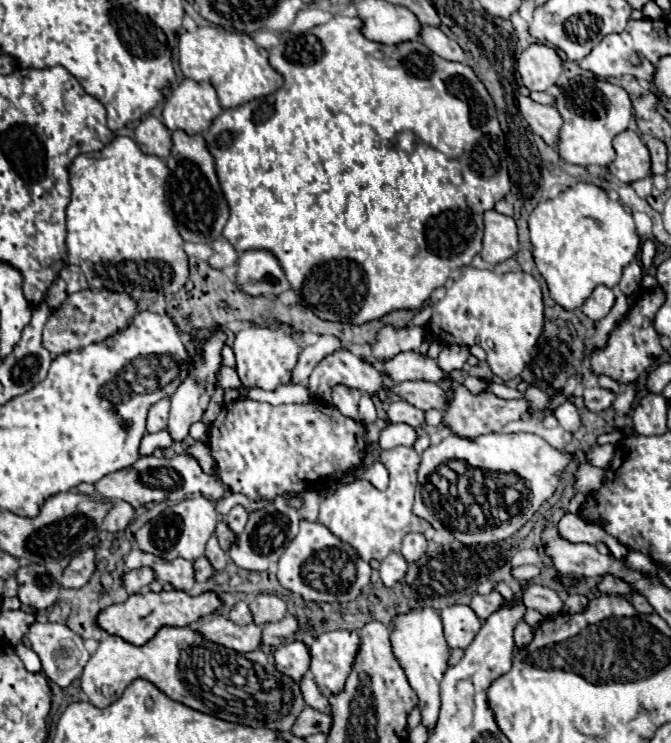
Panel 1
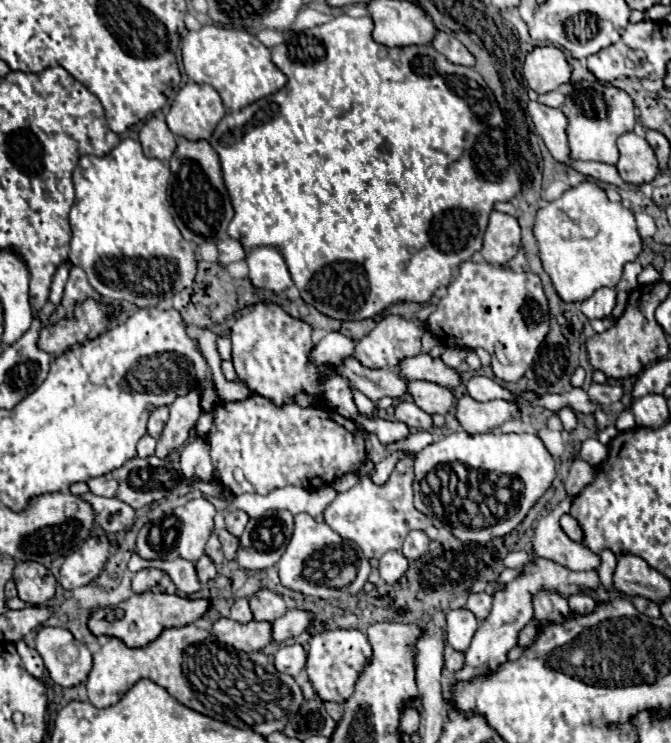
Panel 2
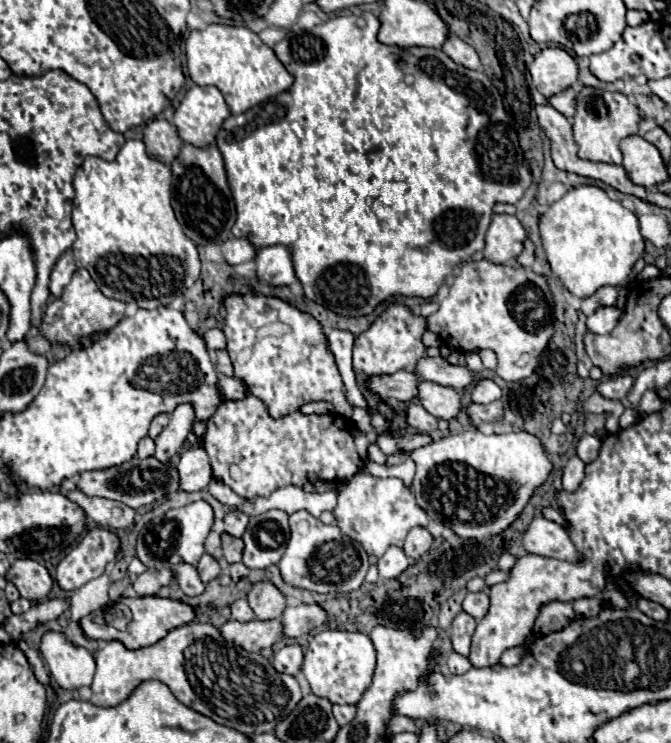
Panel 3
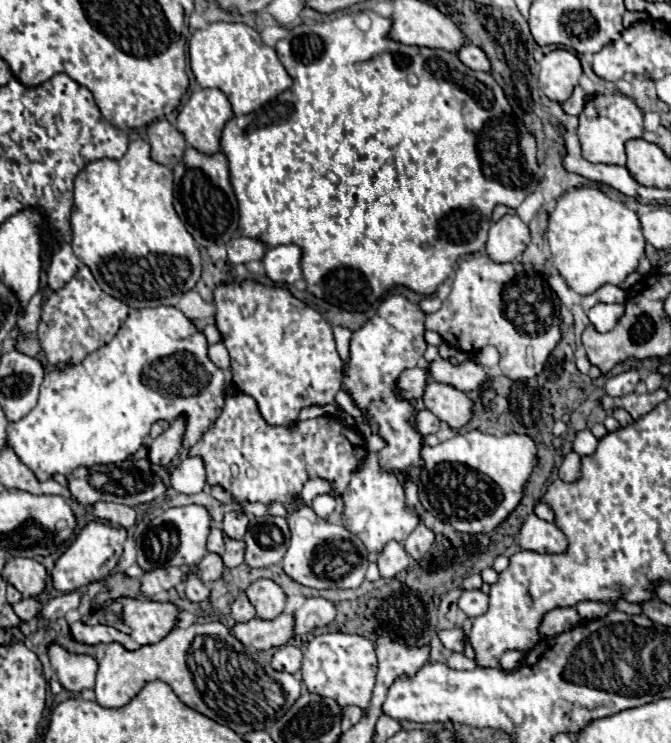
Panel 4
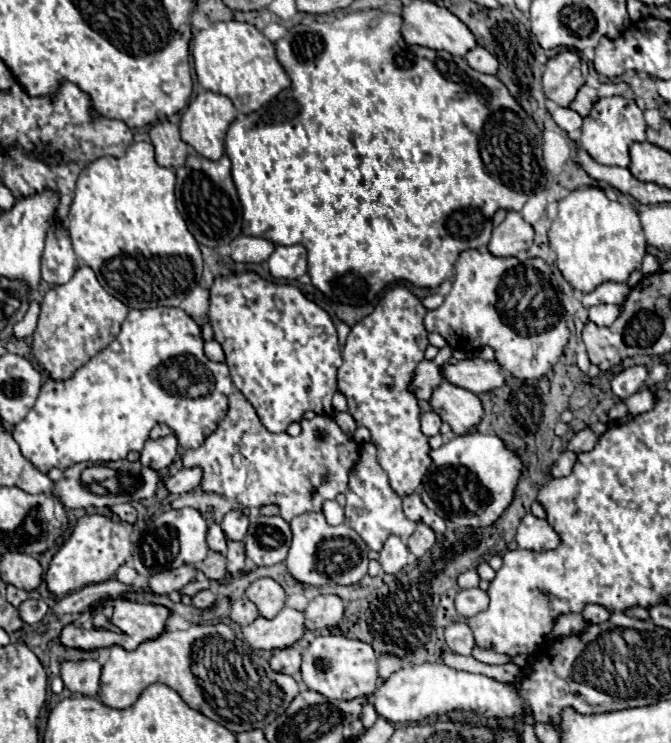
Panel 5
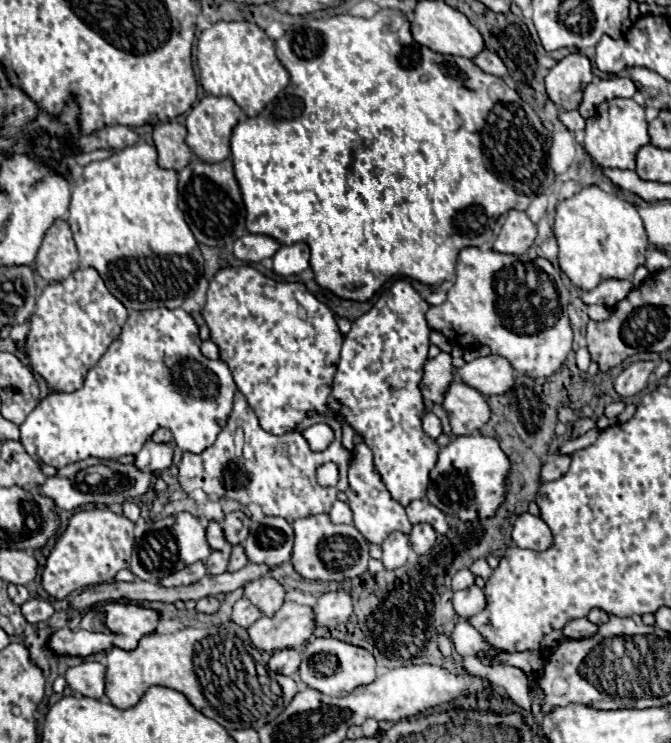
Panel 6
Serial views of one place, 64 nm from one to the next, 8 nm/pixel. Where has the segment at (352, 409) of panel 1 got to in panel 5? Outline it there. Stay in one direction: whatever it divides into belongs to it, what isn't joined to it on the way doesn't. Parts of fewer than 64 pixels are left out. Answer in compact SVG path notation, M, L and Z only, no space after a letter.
M240 272L218 276L210 288L210 326L214 340L224 348L226 364L234 386L254 406L262 424L270 432L286 432L292 422L300 422L304 412L334 414L332 396L336 394L336 370L342 364L338 332L330 314L308 300L298 286L274 284L256 272Z

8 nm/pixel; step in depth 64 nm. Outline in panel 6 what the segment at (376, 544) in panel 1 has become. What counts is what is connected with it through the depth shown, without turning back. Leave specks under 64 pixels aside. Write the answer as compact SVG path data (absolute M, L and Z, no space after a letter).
M364 442L354 446L354 456L352 456L348 478L350 478L350 486L346 490L346 496L348 496L348 504L354 512L354 524L368 542L382 544L384 538L394 530L400 530L404 534L408 534L412 530L412 524L404 512L404 508L400 504L396 504L396 500L392 500L392 496L384 488L380 476L376 476L374 464L372 464L372 450Z

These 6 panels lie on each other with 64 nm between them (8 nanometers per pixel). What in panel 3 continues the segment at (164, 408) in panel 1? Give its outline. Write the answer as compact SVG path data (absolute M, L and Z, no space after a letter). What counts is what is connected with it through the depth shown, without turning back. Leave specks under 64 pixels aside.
M160 414L160 416L156 416L156 418L152 420L152 424L150 424L150 432L148 432L148 436L150 436L150 438L156 438L156 436L166 428L168 420L170 420L168 414Z

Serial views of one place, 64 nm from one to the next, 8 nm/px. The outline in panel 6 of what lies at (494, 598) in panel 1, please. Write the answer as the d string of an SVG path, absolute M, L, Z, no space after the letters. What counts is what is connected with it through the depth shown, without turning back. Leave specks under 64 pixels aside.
M470 586L466 590L458 590L454 592L454 598L452 598L452 604L454 604L454 610L460 618L470 618L474 616L476 612L484 610L484 592L478 588L478 586Z

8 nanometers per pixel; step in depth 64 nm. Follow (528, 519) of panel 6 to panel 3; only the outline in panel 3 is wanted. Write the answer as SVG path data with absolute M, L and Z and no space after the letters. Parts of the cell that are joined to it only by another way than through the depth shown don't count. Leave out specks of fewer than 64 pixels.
M536 516L524 532L522 546L526 552L558 560L576 560L576 548L566 530L542 516Z

